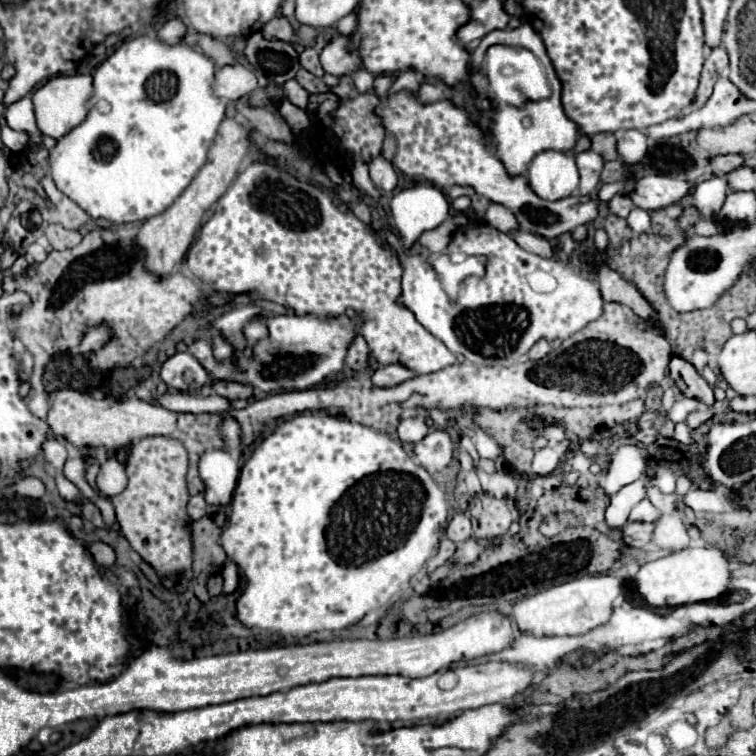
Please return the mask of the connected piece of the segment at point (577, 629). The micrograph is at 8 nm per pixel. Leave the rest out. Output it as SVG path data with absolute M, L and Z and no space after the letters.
M589 575L573 579L531 597L521 599L509 613L515 627L531 635L581 635L609 621L613 611L613 599L621 591L621 581L613 575Z

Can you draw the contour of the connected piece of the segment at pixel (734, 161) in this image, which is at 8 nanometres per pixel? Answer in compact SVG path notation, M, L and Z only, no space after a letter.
M721 155L711 161L715 175L727 175L731 169L741 167L741 163L743 163L741 155Z

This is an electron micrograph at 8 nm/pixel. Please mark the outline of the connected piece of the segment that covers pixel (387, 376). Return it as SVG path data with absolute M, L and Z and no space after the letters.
M387 365L387 367L379 367L375 373L373 373L373 385L377 387L395 387L407 379L411 379L413 373L403 367L403 365Z

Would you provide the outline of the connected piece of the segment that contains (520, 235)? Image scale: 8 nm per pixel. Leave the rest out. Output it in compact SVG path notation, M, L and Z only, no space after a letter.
M517 231L517 233L513 233L513 239L515 239L517 245L523 247L525 251L531 251L531 253L541 255L541 257L545 257L545 259L555 257L555 249L553 249L553 245L551 245L547 239L539 237L539 235L525 233L525 231Z

